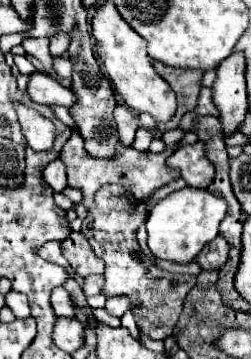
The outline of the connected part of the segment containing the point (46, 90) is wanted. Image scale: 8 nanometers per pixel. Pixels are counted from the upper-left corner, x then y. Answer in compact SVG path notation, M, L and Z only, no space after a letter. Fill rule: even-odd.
M43 73L31 75L31 81L27 85L27 93L29 93L31 101L41 103L41 105L63 105L67 109L75 105L73 91L61 87L55 79L51 79Z

